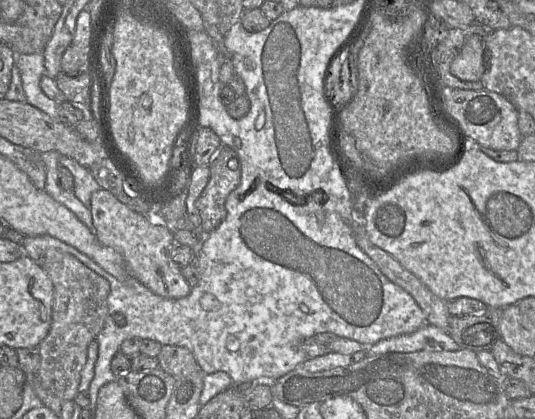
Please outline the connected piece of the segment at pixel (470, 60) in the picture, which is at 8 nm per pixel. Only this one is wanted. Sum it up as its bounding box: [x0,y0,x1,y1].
[450,35,485,81]

